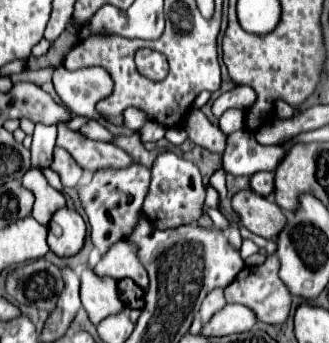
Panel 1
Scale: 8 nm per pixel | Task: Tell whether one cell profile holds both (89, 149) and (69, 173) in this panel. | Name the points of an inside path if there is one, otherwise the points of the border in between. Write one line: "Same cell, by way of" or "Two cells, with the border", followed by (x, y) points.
Two cells, with the border (56, 146), (66, 149), (74, 158), (74, 161), (83, 169)

